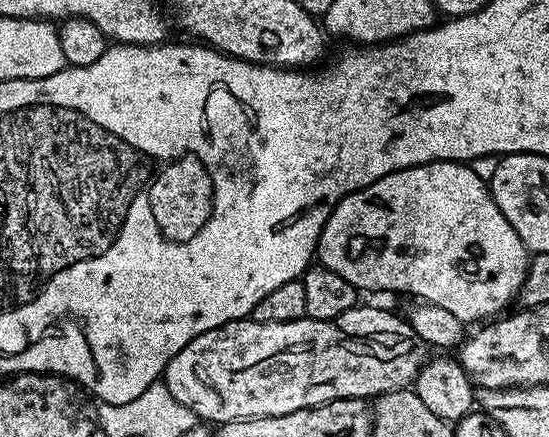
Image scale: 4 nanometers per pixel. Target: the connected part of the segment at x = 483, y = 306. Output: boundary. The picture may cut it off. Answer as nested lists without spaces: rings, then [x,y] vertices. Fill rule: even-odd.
[[[427,162],[387,174],[382,180],[347,194],[332,209],[320,233],[319,265],[350,280],[357,291],[401,290],[404,294],[417,294],[421,303],[446,308],[465,324],[480,324],[503,315],[524,289],[530,252],[518,232],[510,228],[510,220],[494,204],[489,183],[472,169],[462,162]]]

